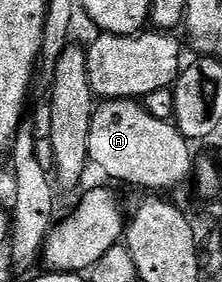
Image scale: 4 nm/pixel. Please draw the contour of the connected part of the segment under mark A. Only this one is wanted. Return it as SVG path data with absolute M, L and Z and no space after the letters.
M133 99L102 100L93 110L89 159L113 181L138 185L141 191L177 189L195 173L195 156L190 142L177 130L176 124L155 119L144 104Z

